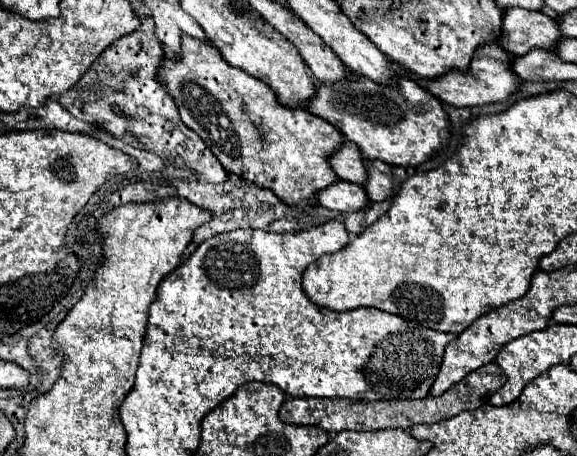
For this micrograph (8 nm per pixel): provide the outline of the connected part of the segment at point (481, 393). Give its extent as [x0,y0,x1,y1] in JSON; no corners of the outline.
[279,362,505,432]

